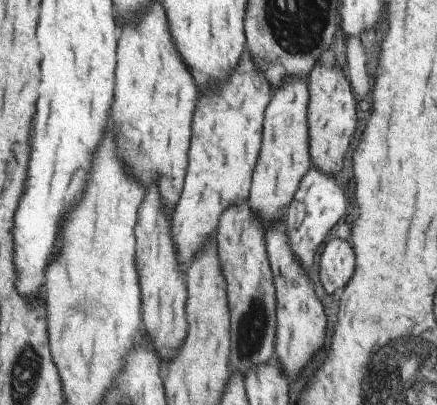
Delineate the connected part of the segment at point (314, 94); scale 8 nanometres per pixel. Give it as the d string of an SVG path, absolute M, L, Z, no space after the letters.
M317 63L310 70L307 75L307 132L308 132L308 153L310 156L311 165L319 172L323 172L324 175L334 176L336 173L340 173L342 169L342 159L344 159L344 153L350 145L350 139L352 139L352 133L356 129L356 103L352 99L352 93L350 93L350 85L344 78L340 69L334 65L332 68L324 68Z

